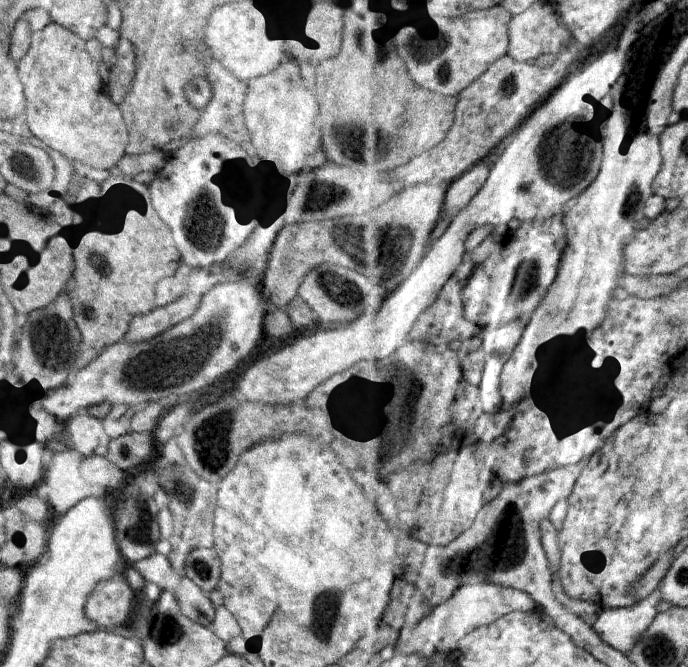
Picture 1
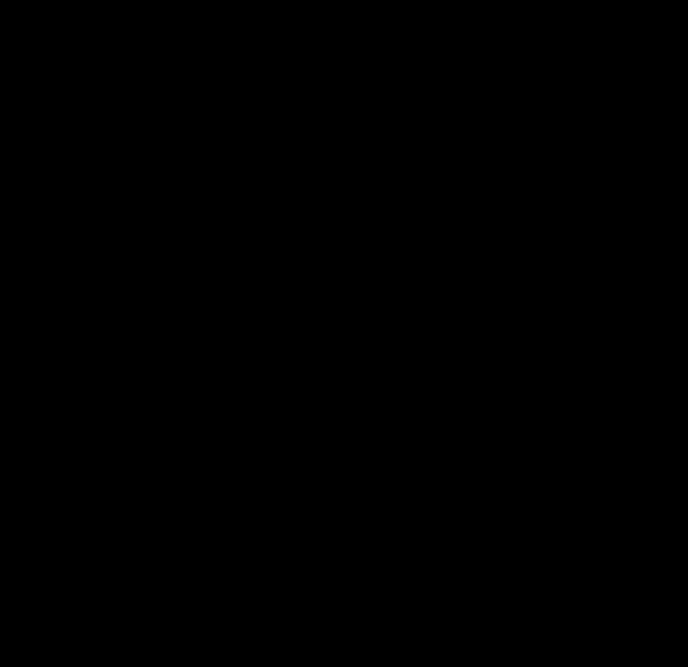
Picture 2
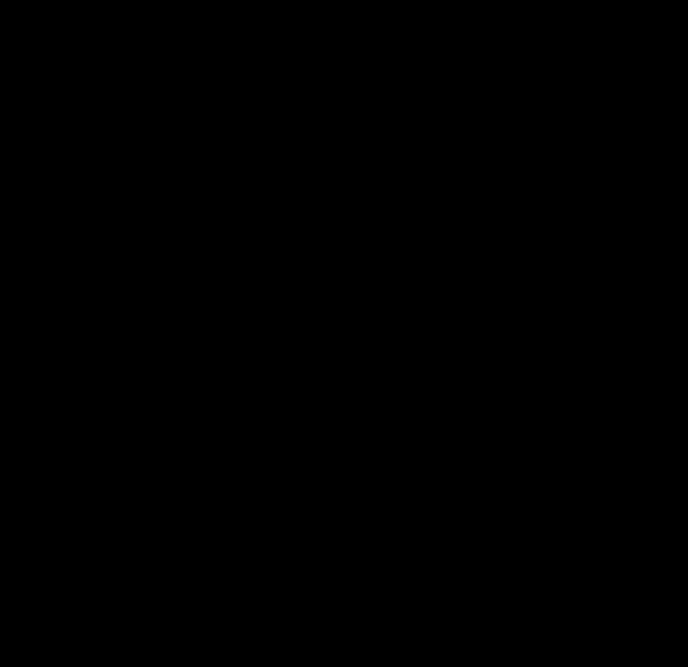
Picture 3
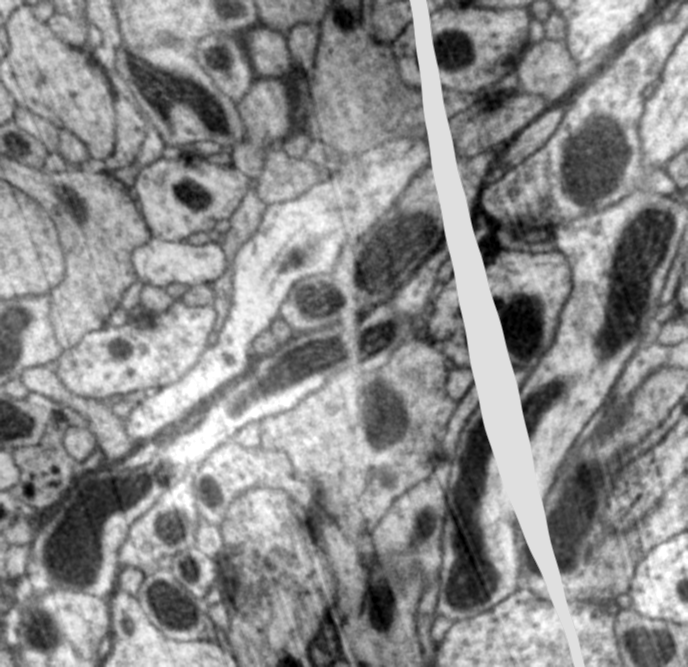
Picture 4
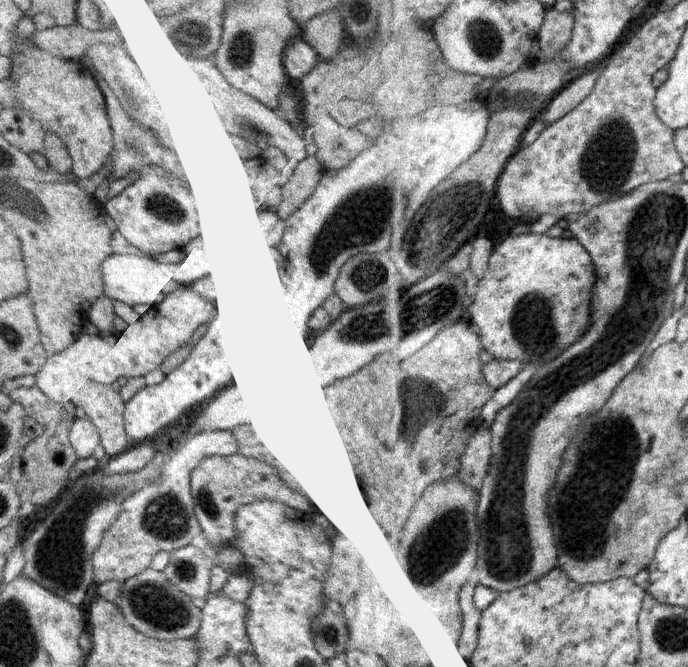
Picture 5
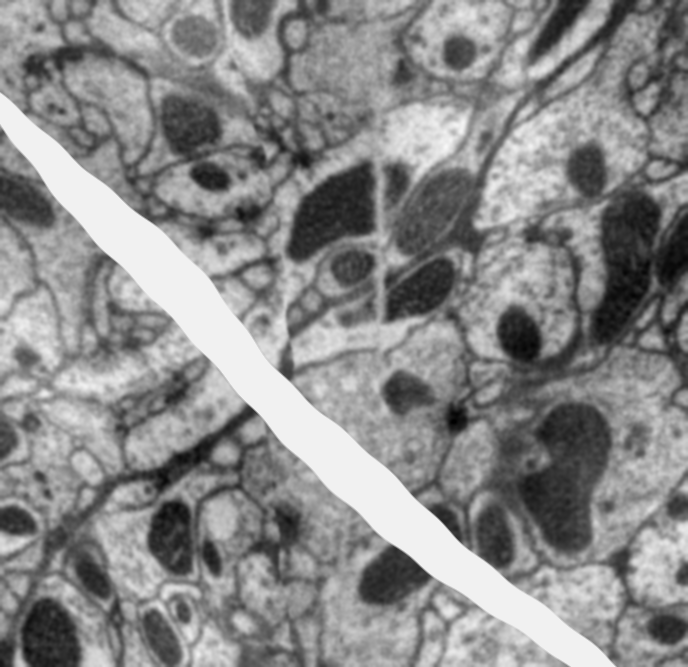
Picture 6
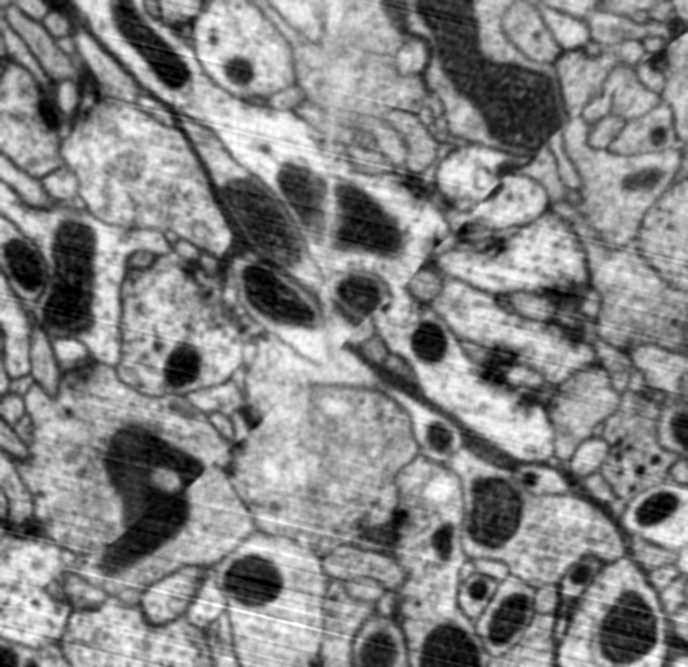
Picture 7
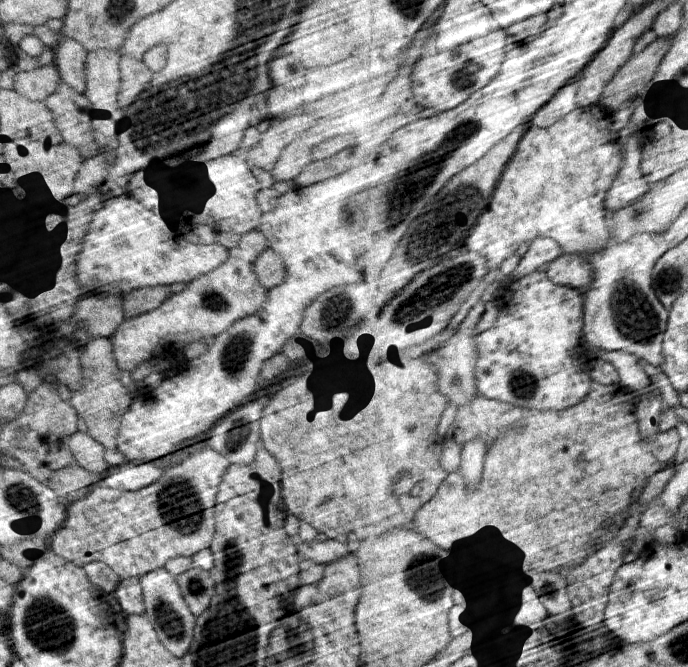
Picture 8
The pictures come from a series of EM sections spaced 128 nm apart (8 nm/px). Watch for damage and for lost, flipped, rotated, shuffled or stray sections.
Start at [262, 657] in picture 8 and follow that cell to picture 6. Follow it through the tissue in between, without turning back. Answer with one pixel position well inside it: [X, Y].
[229, 525]

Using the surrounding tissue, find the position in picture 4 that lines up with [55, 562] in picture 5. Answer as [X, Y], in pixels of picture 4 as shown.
[75, 557]

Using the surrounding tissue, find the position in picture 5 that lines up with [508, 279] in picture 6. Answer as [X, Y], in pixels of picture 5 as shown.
[528, 285]

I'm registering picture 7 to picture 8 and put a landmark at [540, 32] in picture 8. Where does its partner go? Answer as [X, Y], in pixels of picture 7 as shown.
[158, 23]

